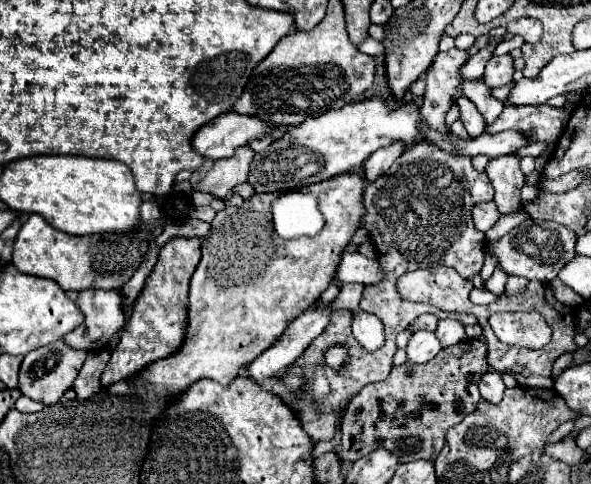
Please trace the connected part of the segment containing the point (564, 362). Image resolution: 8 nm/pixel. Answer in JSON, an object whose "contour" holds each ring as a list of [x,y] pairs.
{"contour":[[[563,354],[559,360],[555,360],[555,364],[553,364],[553,380],[557,380],[557,376],[561,376],[561,372],[563,370],[567,370],[569,366],[571,366],[571,362],[573,362],[573,354]]]}

